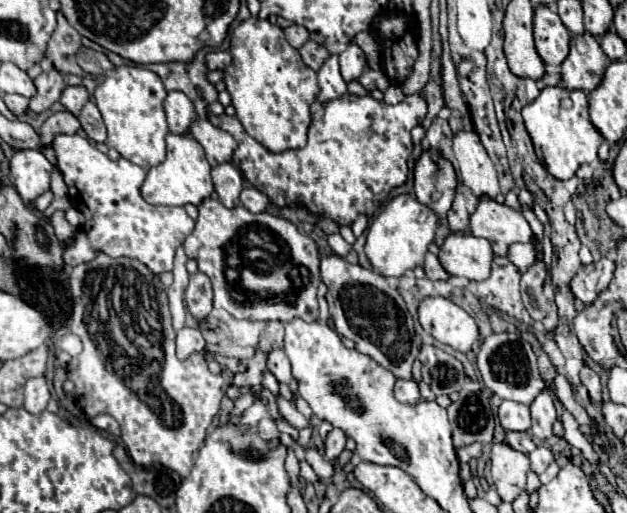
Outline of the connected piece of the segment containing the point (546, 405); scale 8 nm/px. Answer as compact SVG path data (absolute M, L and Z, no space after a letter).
M544 389L532 401L530 413L532 413L532 435L536 435L538 439L548 439L552 435L552 423L558 419L552 403L552 395L548 389Z

